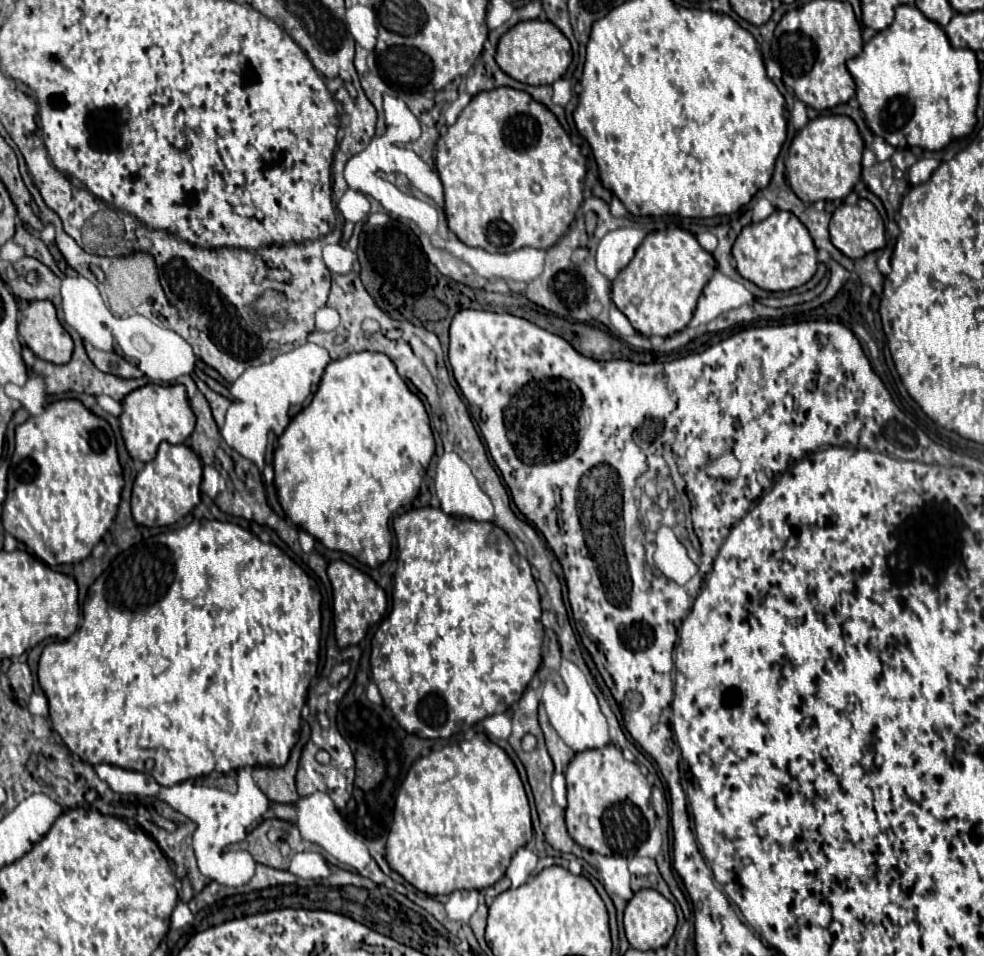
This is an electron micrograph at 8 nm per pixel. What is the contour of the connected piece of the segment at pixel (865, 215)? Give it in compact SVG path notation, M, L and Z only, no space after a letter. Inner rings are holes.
M861 199L857 205L841 205L833 211L829 225L831 243L849 259L861 259L867 253L885 247L885 227L873 203Z

